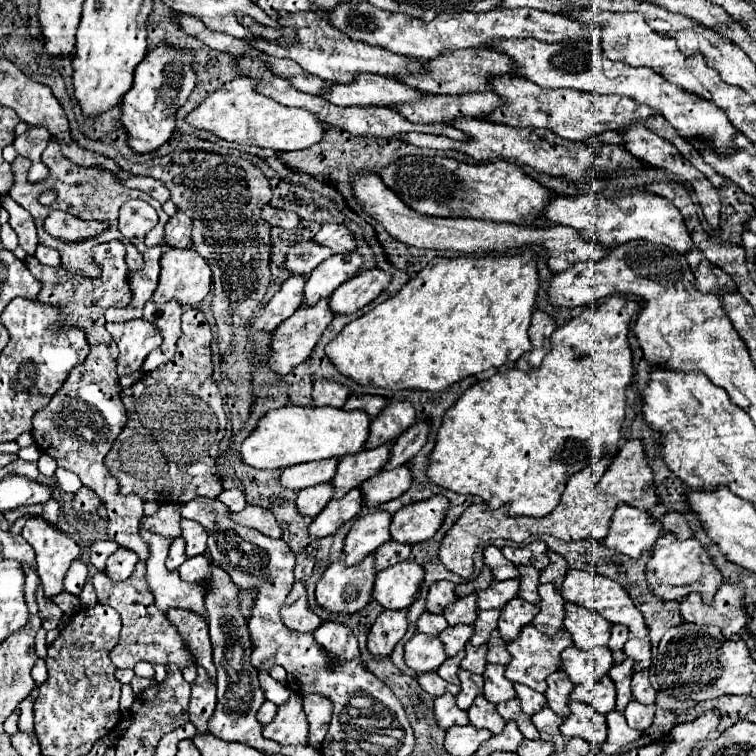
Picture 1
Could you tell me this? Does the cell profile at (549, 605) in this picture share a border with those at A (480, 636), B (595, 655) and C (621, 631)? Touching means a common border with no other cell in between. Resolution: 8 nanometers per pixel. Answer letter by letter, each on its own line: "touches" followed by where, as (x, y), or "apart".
A: apart
B: apart
C: apart

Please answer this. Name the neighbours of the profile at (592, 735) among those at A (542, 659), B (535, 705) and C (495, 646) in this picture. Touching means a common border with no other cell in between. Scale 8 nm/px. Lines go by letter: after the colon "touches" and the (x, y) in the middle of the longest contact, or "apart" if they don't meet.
A: apart
B: apart
C: apart

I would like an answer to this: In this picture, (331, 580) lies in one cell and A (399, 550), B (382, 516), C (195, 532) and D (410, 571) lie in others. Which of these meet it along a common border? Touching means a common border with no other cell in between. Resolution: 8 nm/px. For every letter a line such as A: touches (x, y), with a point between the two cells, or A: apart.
A: touches (374, 562)
B: touches (354, 563)
C: apart
D: touches (373, 584)

